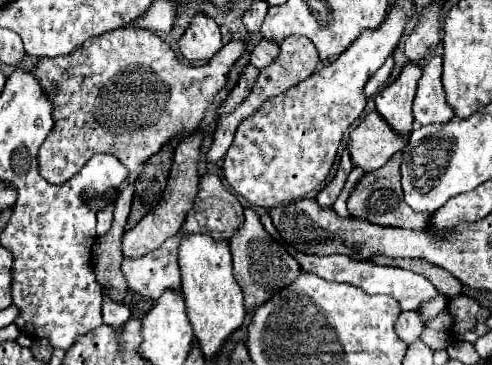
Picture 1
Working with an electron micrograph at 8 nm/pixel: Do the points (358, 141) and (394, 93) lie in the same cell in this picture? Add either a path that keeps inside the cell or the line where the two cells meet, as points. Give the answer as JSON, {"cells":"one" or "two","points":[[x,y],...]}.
{"cells":"two","points":[[376,110],[383,117],[384,123],[387,123],[388,127],[391,127],[392,131],[396,132],[396,135],[400,135],[401,138],[407,138]]}

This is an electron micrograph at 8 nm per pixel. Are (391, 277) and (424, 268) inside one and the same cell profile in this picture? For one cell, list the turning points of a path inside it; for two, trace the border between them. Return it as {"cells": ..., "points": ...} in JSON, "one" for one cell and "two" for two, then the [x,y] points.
{"cells":"two","points":[[381,266],[392,266],[416,272],[427,278],[437,289],[438,293]]}

